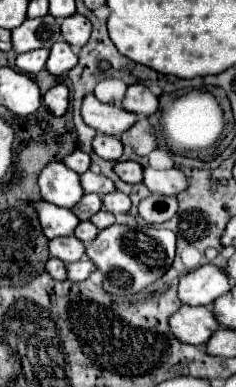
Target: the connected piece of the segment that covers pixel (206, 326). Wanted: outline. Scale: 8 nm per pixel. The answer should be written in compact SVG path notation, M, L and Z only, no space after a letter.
M182 305L170 319L170 333L188 345L202 345L206 343L212 333L218 329L210 307L188 307Z

